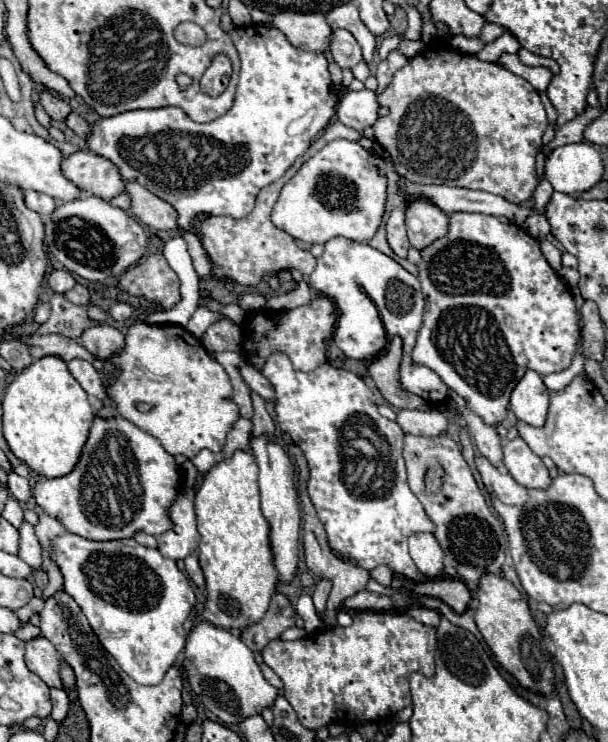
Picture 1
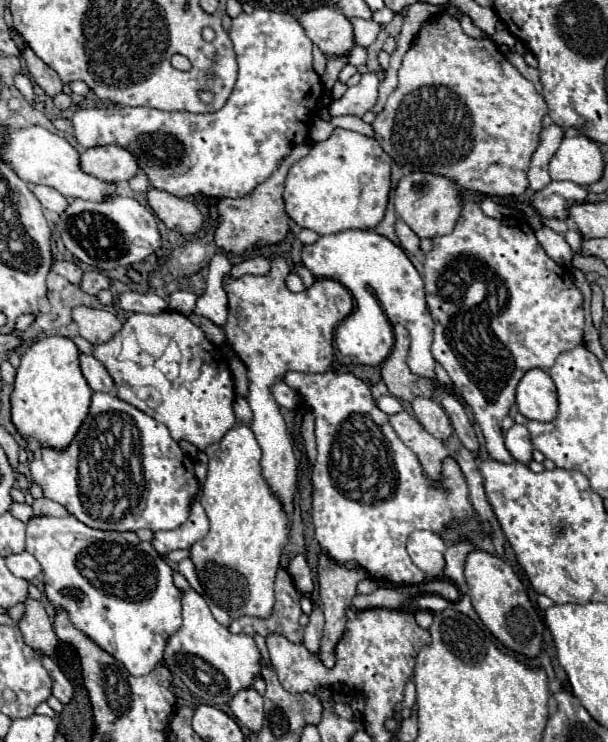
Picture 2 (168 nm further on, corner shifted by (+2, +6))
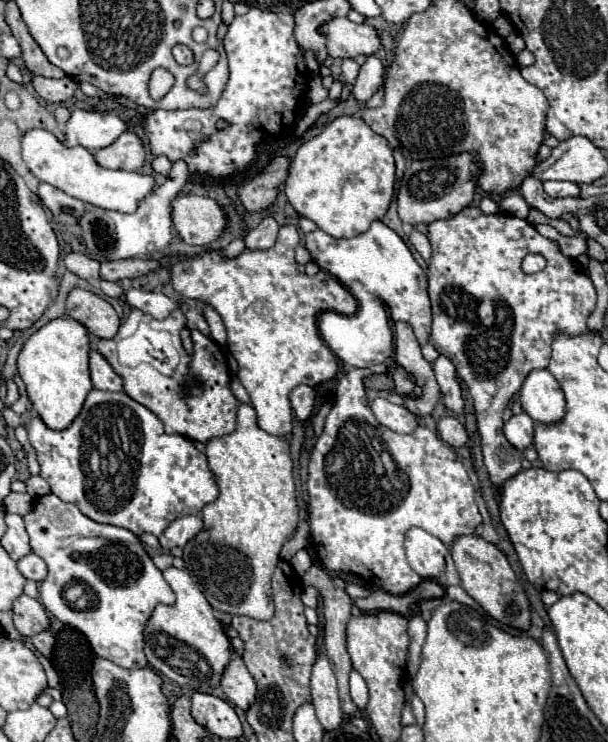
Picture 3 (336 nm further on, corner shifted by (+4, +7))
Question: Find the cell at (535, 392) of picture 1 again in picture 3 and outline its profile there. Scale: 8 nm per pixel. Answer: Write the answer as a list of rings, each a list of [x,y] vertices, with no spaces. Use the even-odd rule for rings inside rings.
[[[546,369],[528,373],[520,387],[522,409],[538,423],[556,423],[564,417],[564,393],[554,375]]]

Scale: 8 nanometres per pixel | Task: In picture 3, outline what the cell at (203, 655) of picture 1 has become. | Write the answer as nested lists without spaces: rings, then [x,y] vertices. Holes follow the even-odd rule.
[[[168,567],[164,579],[176,593],[176,605],[158,605],[144,629],[144,651],[148,663],[178,685],[190,685],[200,693],[212,693],[212,689],[220,685],[224,669],[230,663],[228,637],[224,635],[222,623],[218,623],[204,593],[186,571]]]

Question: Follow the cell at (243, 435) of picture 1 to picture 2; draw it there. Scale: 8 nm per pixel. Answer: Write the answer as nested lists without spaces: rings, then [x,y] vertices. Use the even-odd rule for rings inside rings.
[[[238,396],[238,398],[234,400],[234,414],[236,414],[236,418],[238,418],[240,422],[250,422],[250,420],[252,420],[252,410],[250,410],[246,398]]]

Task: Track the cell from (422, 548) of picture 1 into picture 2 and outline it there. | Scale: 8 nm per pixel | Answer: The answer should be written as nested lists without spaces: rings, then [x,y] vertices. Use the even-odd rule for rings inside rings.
[[[414,530],[408,538],[408,554],[426,578],[440,578],[444,570],[444,540],[428,530]]]

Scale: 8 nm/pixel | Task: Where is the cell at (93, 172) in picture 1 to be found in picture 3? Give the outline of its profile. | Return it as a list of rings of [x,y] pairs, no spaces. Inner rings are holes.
[[[132,131],[122,133],[112,145],[94,151],[94,159],[100,167],[106,169],[124,169],[124,171],[138,171],[144,165],[146,151],[142,141]]]

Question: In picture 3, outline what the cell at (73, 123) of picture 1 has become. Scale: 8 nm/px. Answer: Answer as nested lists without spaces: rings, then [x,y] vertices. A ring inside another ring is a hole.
[[[34,77],[32,83],[34,83],[36,93],[38,93],[42,99],[46,99],[48,103],[68,101],[68,99],[74,95],[76,87],[78,87],[78,83],[76,83],[74,79],[70,79],[70,77],[64,77],[64,79]]]

